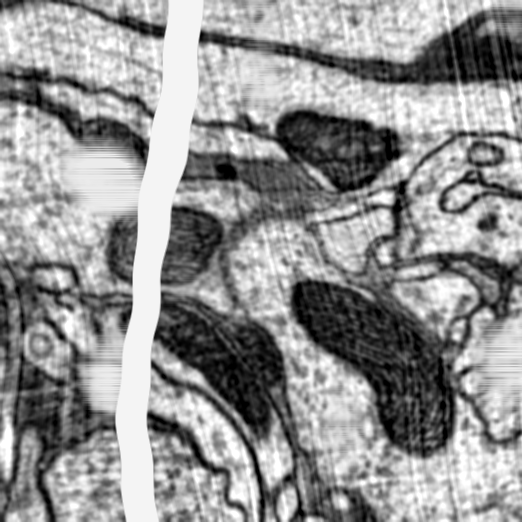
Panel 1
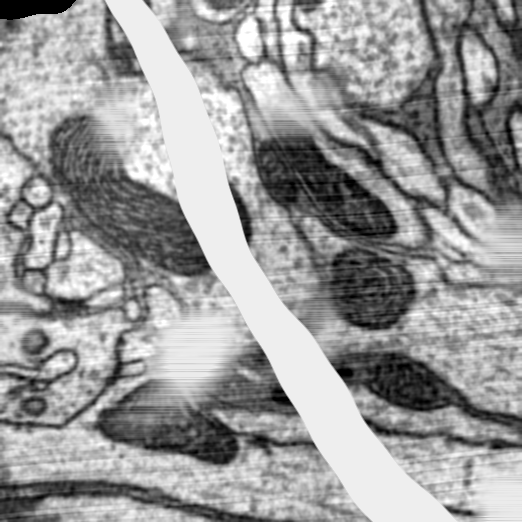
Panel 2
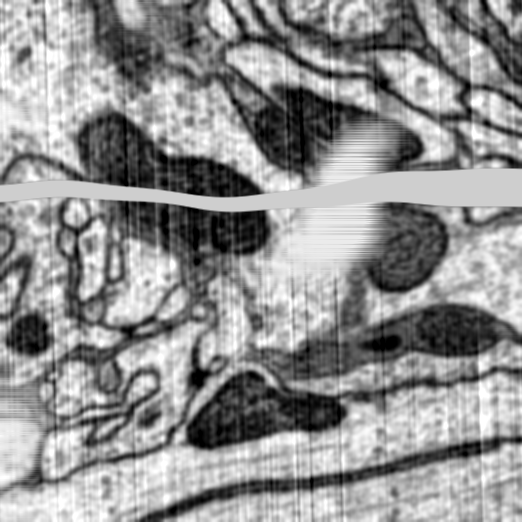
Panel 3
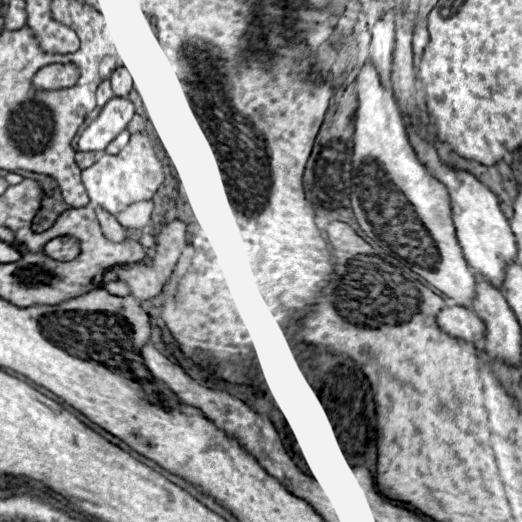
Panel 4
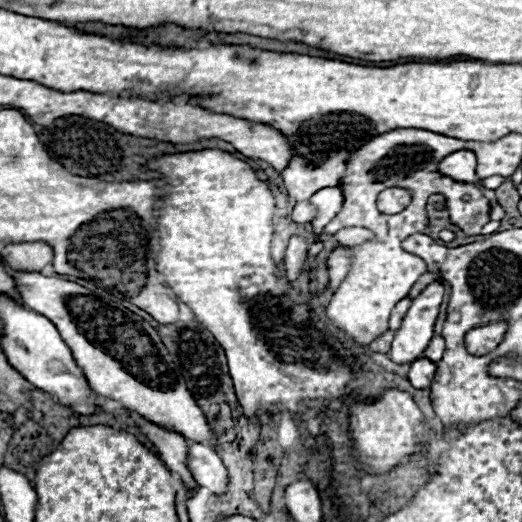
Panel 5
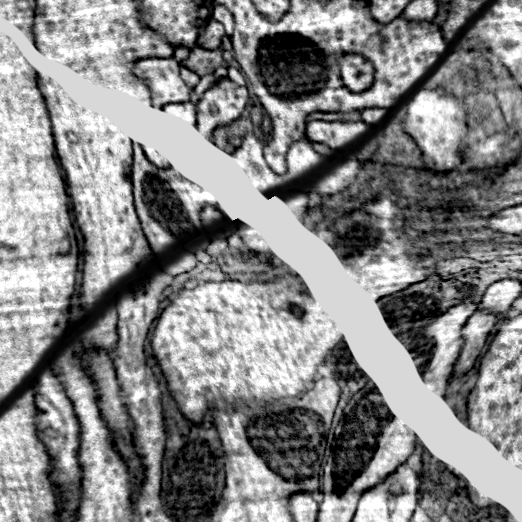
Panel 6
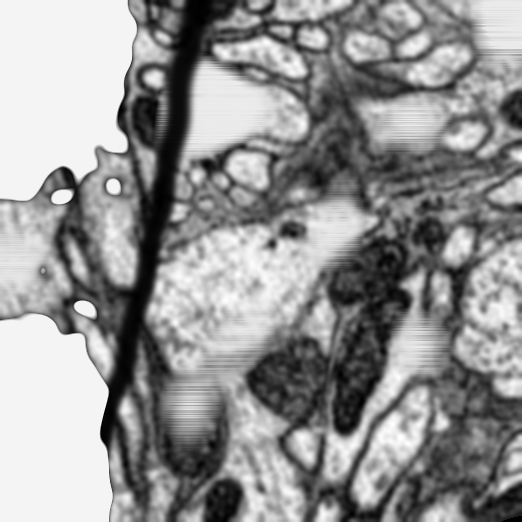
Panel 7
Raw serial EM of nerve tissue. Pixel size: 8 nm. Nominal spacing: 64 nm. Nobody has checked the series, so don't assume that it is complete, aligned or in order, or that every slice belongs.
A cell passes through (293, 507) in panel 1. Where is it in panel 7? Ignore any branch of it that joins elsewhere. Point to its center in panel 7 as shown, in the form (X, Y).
(459, 246)

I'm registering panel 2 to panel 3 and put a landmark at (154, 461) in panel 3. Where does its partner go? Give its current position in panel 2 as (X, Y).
(57, 436)

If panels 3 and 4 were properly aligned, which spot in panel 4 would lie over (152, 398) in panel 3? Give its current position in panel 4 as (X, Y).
(51, 263)

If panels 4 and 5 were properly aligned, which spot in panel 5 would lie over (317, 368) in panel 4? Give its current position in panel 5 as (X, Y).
(135, 164)

